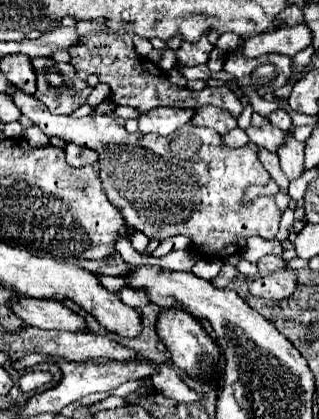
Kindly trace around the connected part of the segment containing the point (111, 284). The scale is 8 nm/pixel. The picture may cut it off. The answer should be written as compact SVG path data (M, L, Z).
M101 275L99 281L101 281L101 285L103 285L107 291L111 291L111 293L119 293L121 287L125 285L123 277L107 277L107 275Z

